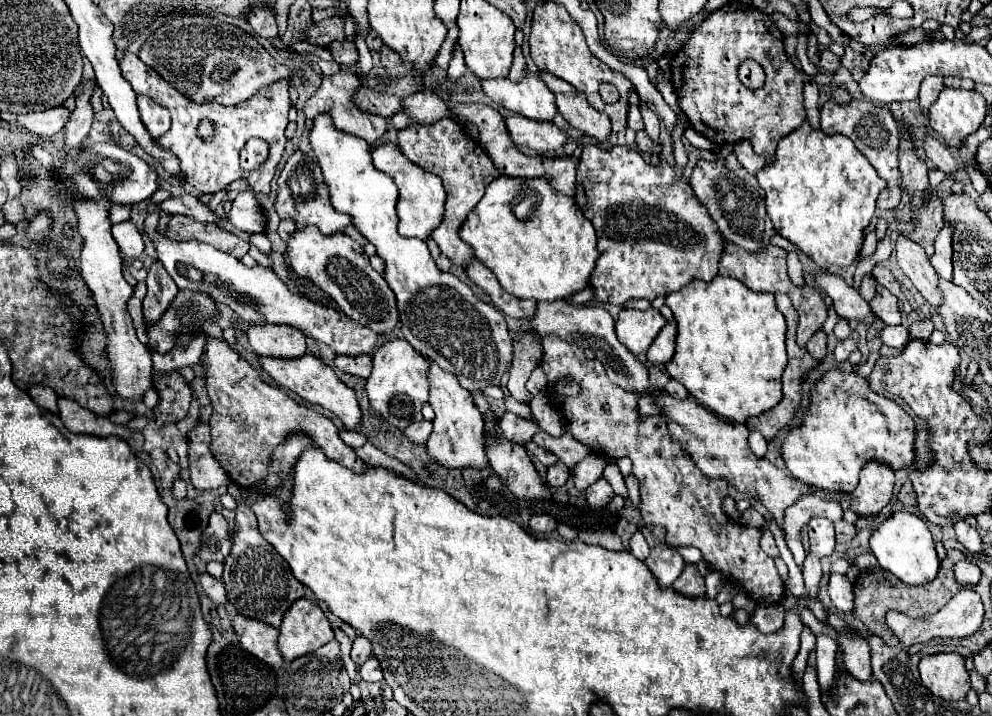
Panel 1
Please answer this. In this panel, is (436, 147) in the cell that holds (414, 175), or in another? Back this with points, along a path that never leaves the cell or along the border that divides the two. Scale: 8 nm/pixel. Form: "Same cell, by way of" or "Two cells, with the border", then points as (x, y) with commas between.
Two cells, with the border (399, 147), (400, 151), (411, 162), (414, 162), (417, 166), (422, 166), (423, 170), (432, 172), (441, 178), (446, 192), (445, 213), (441, 223)

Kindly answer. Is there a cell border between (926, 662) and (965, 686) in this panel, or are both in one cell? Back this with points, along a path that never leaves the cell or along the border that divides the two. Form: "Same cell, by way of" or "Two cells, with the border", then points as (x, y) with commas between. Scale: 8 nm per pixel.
Same cell, by way of (932, 678)

